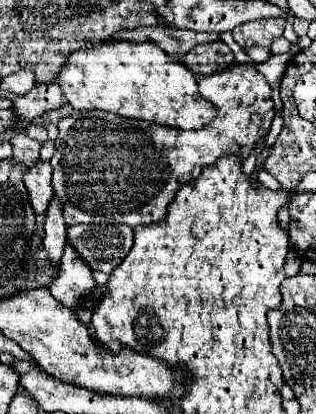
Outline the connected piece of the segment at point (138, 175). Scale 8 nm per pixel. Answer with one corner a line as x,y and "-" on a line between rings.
234,62
232,66
202,76
198,80
198,90
204,99
218,108
216,120
200,130
178,130
158,124
148,124
142,120
128,120
100,110
78,112
58,122
60,134
56,138
56,154
50,160
54,168
54,192
64,200
64,220
68,226
74,224
128,224
136,228
140,224
152,224
166,218
168,206
176,198
178,190
194,182
204,166
214,164
224,154
236,154
246,160
256,144
268,134
274,120
272,90
266,78
252,66

